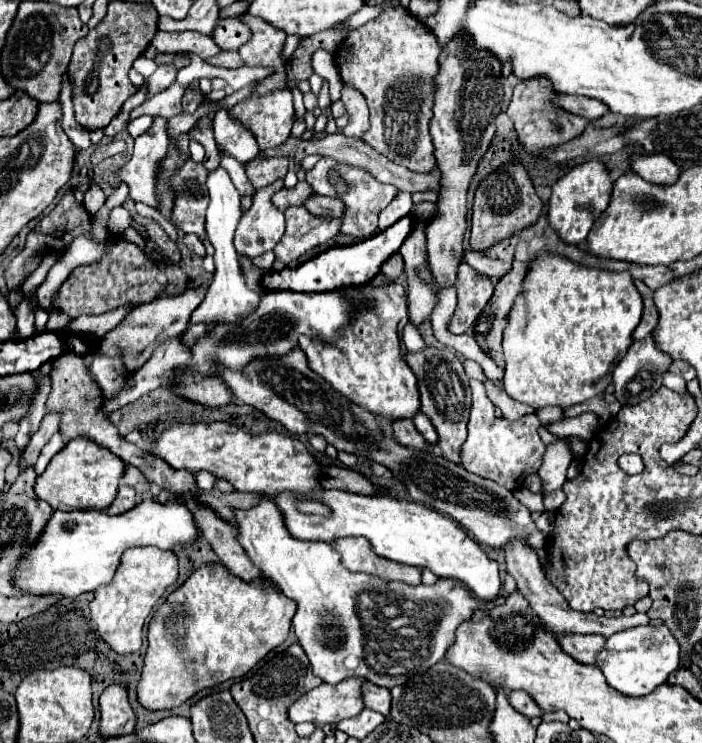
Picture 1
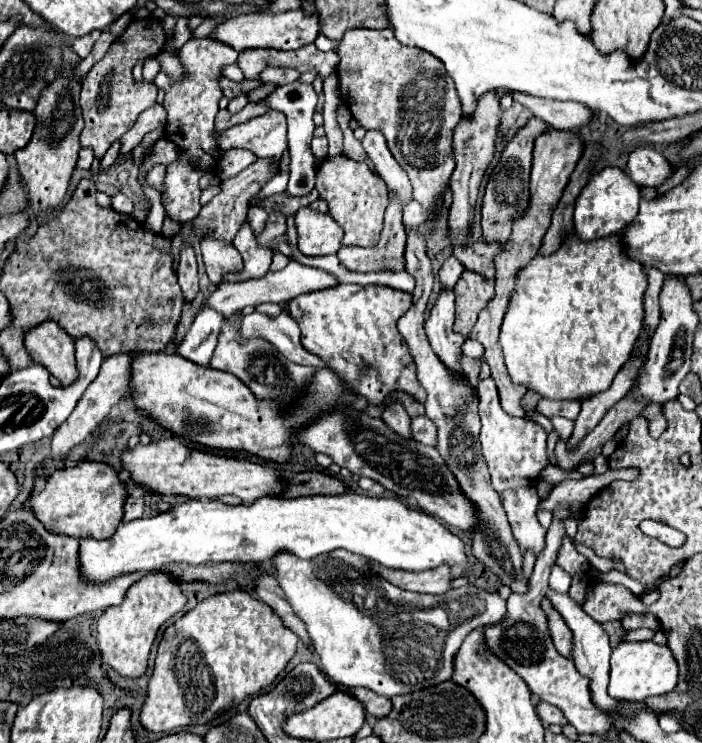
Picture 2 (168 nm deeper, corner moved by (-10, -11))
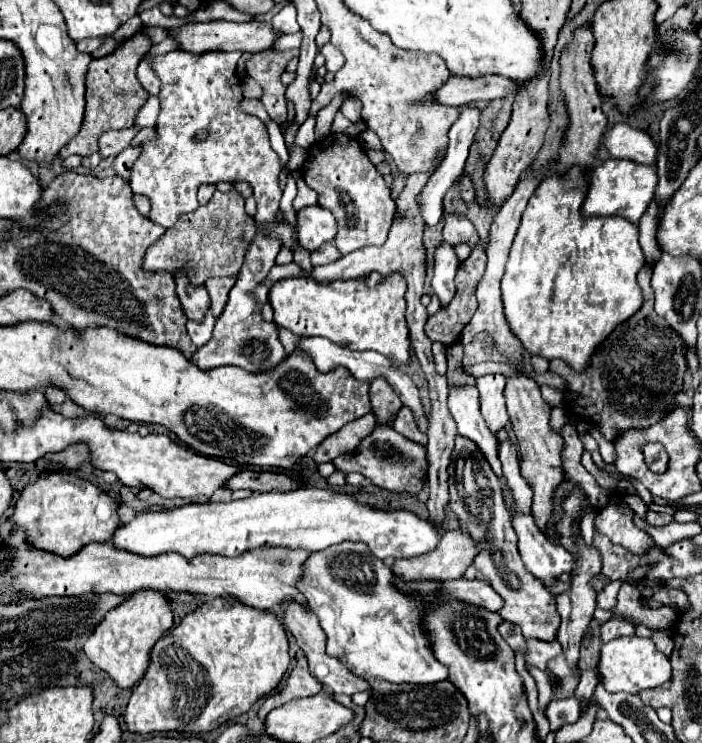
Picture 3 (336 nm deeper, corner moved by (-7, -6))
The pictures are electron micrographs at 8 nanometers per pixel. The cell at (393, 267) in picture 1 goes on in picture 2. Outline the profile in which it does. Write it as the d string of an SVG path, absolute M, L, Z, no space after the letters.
M390 192L390 206L386 210L386 222L382 236L376 246L370 248L348 248L342 246L336 254L340 262L352 272L374 272L374 270L402 270L404 268L404 244L406 232L402 226L402 206Z

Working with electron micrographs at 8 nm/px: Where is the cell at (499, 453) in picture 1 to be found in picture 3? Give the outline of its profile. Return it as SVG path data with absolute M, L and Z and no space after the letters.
M505 375L477 377L477 389L481 393L481 415L493 435L497 435L497 431L503 429L509 421L503 387L505 387Z

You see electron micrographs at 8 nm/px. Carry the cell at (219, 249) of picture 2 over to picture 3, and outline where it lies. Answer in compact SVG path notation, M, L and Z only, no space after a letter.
M211 277L211 279L205 281L205 289L209 291L211 307L213 307L213 315L215 317L221 315L233 283L235 283L235 277Z

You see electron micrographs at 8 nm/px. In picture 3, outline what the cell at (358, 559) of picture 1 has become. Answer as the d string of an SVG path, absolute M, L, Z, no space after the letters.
M447 531L441 543L429 555L417 559L397 559L391 563L391 573L405 581L447 581L461 579L473 563L475 541L465 531Z

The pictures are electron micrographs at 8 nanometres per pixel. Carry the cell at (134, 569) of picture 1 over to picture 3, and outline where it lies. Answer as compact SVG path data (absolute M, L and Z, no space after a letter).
M139 589L103 617L83 649L99 669L107 671L115 679L119 687L133 687L147 671L151 647L165 635L171 625L173 607L167 595L155 589Z

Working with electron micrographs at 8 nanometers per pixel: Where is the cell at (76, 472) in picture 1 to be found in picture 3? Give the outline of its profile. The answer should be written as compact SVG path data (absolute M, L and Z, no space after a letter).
M53 471L39 477L35 483L29 483L21 491L11 521L27 531L27 539L35 547L67 557L77 553L85 543L109 541L113 531L119 527L117 507L117 501L91 481L69 471Z

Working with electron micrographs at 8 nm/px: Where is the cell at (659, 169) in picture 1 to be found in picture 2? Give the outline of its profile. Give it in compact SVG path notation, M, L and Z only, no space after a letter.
M638 146L628 156L628 174L640 186L658 188L674 170L668 160L652 146Z

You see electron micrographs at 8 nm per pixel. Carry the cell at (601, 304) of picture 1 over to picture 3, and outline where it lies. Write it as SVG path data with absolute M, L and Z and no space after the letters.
M573 167L561 175L547 175L541 181L523 213L501 281L505 319L519 343L529 355L539 355L547 361L561 359L577 373L587 371L597 347L613 329L641 309L643 299L635 277L645 265L637 241L637 225L621 217L581 219L579 207L585 197L585 187L587 175L581 167Z

